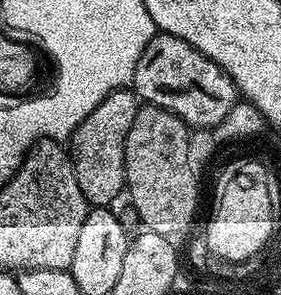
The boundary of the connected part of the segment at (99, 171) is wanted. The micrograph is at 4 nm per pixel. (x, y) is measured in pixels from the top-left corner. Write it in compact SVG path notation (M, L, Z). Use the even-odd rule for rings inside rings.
M121 89L110 93L98 105L98 109L94 109L94 113L90 113L90 117L86 117L86 121L82 121L82 125L76 127L76 131L70 137L70 158L72 168L74 169L74 177L78 177L78 189L82 189L84 199L92 207L107 207L115 204L115 199L121 198L122 192L125 190L124 185L124 142L126 141L126 133L130 133L130 125L134 125L134 117L138 110L138 99L131 90Z

